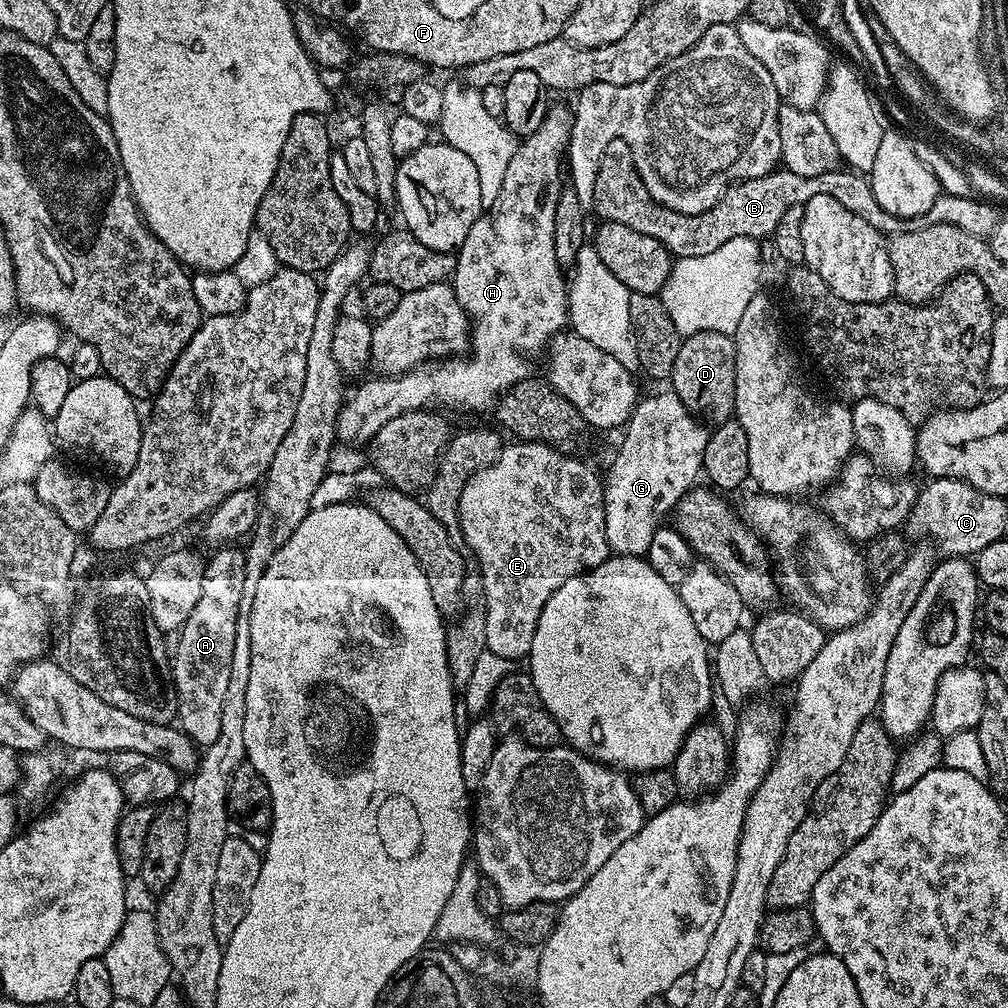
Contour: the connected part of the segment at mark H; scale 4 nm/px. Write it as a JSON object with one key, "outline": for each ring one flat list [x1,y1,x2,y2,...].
{"outline":[[553,103,549,107,542,126,538,126,538,130,534,130,534,134,525,136,519,141,514,158,510,158,510,166,506,168,506,178,502,178,502,190,496,192,496,201,487,209,486,214,480,215,474,222,474,226,470,226,470,234,466,234,466,242,462,242,462,246,455,253,454,287,456,297,470,321,470,351,467,353,466,358,445,358,435,362,425,362,419,364,411,372,403,372,400,376,376,374,373,375,373,380,362,381,353,392,351,389,350,395,345,399,344,405,340,407,340,413,336,419,336,438,341,445,343,443,367,445,378,434,378,430,382,430,382,426,386,426,386,422,391,422,392,419,398,418,398,414,418,412,431,409,433,406,440,406,436,404,457,404,458,407,469,408,472,412,484,412,489,407,489,411,499,401,500,397,504,395,506,390,510,390,518,382,529,379,528,360,524,356,530,355,531,352,543,353,548,345,551,344,552,339,565,331,568,324,568,286,565,269,560,267,558,258,554,254,554,212,558,210,558,198,562,191,560,172,562,176,566,168,566,153,568,150,568,139,572,133,573,115,574,112,571,107,563,108,562,105]]}

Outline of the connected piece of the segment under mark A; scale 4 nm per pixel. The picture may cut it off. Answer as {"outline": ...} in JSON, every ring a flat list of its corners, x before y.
{"outline":[[220,546,215,549,216,552,212,557,207,557,204,566,204,577,202,578,202,594,198,598,198,602,194,606,194,610,190,610,190,618,186,618,184,627,180,629,178,635,175,637,176,648,174,644,174,651,170,656,170,663,172,666,172,684,176,687,176,715,178,717,178,727,181,732,188,735,193,744,197,746,207,746,212,744,218,738,218,734,222,731,222,701,226,699,226,689,230,682,230,661,234,658,234,634,238,626,238,606,242,598,242,586,246,582,246,558,243,551,236,546]]}

